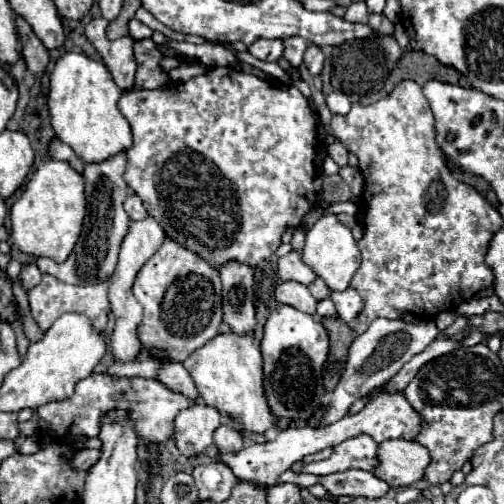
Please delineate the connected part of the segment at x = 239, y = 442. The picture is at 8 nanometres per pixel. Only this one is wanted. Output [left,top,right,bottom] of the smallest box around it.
[215,424,245,452]

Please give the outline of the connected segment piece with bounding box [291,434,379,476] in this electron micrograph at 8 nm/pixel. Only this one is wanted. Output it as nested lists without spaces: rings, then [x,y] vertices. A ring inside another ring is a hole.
[[[361,434],[357,438],[337,444],[333,448],[333,454],[327,460],[311,462],[311,464],[295,462],[295,466],[291,470],[317,474],[317,476],[327,476],[327,474],[335,474],[335,472],[343,472],[343,470],[351,470],[351,468],[373,472],[375,466],[379,464],[377,448],[379,448],[379,444],[371,436]]]

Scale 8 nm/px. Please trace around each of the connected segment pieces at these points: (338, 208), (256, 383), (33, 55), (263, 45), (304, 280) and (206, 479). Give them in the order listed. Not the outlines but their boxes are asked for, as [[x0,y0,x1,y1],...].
[[325,201,358,215],[183,334,275,432],[15,14,49,78],[247,38,283,62],[277,250,315,284],[193,462,239,502]]

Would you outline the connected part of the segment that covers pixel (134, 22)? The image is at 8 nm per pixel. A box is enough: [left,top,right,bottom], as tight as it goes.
[128,18,153,40]

